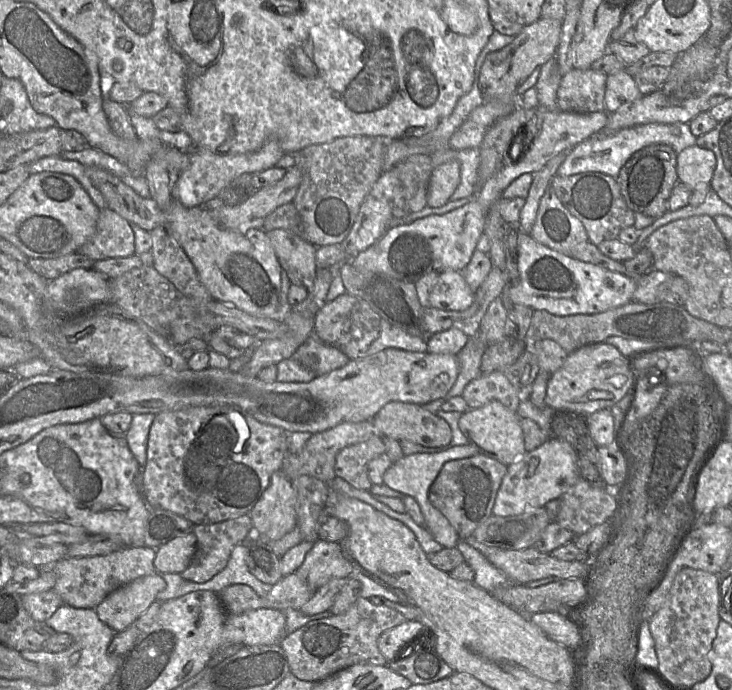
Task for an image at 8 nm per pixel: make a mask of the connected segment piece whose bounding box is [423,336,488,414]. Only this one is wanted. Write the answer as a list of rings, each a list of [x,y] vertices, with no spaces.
[[[477,336],[468,338],[465,346],[456,354],[459,368],[455,383],[445,396],[424,404],[426,410],[436,414],[446,400],[461,395],[465,386],[481,374],[481,358],[487,345]]]

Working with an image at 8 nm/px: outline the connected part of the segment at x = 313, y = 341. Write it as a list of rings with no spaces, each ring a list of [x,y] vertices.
[[[315,335],[301,344],[291,357],[299,362],[301,357],[306,357],[309,354],[314,354],[317,357],[317,376],[338,369],[350,360],[340,349],[320,341]]]

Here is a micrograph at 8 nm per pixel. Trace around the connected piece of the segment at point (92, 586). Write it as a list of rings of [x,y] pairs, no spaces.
[[[123,547],[114,552],[88,556],[64,557],[61,560],[39,568],[42,571],[53,571],[56,582],[53,589],[62,601],[75,608],[95,608],[107,595],[117,588],[143,576],[157,573],[154,567],[156,550],[152,547]]]

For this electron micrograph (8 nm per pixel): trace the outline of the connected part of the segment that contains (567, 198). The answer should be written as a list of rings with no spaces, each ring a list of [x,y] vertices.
[[[600,172],[572,176],[556,174],[550,185],[566,209],[582,222],[589,241],[597,246],[603,241],[618,239],[622,229],[635,223],[635,212],[627,206],[616,178]]]

